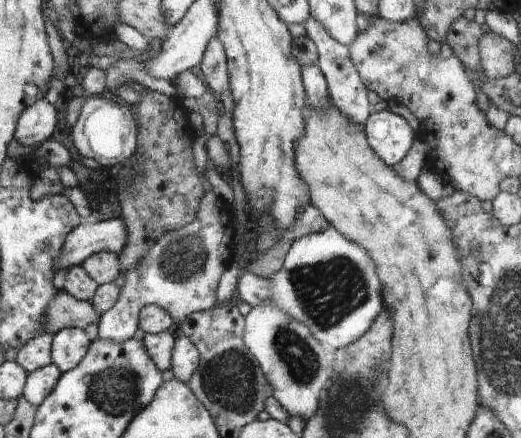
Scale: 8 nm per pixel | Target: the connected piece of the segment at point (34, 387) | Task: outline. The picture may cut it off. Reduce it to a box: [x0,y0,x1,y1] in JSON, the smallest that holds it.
[22,364,61,407]

